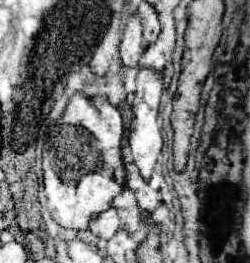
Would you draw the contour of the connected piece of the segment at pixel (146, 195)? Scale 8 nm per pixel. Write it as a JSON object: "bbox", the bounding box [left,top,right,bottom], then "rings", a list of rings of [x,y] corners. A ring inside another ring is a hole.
{"bbox":[126,163,162,215],"rings":[[[128,163],[126,165],[126,187],[134,191],[136,201],[138,201],[138,207],[142,209],[144,215],[150,215],[162,203],[158,191],[150,189],[150,185],[140,177],[138,167],[134,163]]]}

